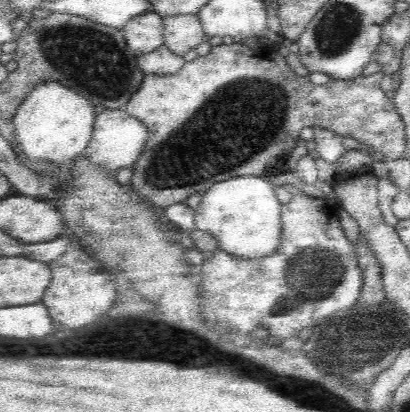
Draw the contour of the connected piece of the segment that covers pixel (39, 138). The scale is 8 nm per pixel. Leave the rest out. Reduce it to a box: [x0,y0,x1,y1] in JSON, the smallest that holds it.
[11,79,96,167]

